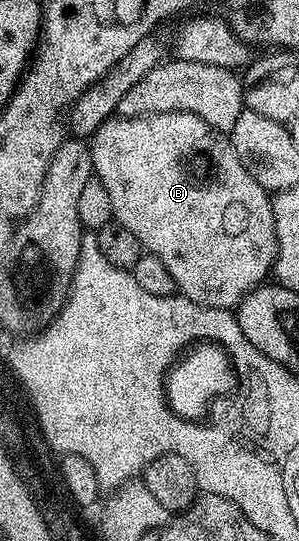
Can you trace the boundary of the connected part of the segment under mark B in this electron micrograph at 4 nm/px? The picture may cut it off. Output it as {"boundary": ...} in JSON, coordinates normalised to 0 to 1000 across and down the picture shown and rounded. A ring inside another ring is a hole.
{"boundary":[[[535,207],[515,214],[411,214],[368,218],[331,233],[331,240],[304,253],[311,277],[311,323],[344,344],[358,344],[358,360],[371,364],[378,383],[378,407],[395,414],[425,418],[452,440],[465,440],[475,460],[495,471],[532,477],[545,492],[585,521],[592,540],[639,558],[696,569],[789,571],[793,560],[813,549],[903,516],[913,486],[926,475],[926,442],[920,440],[920,403],[913,401],[913,372],[903,357],[890,355],[826,314],[813,314],[813,299],[799,299],[799,285],[766,268],[763,250],[732,246],[706,237],[679,218],[622,207]]]}

